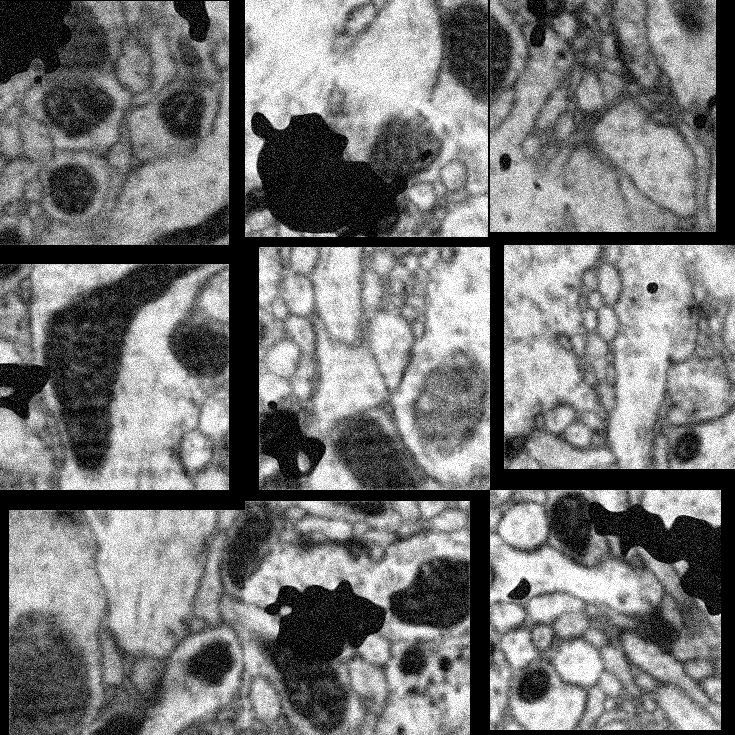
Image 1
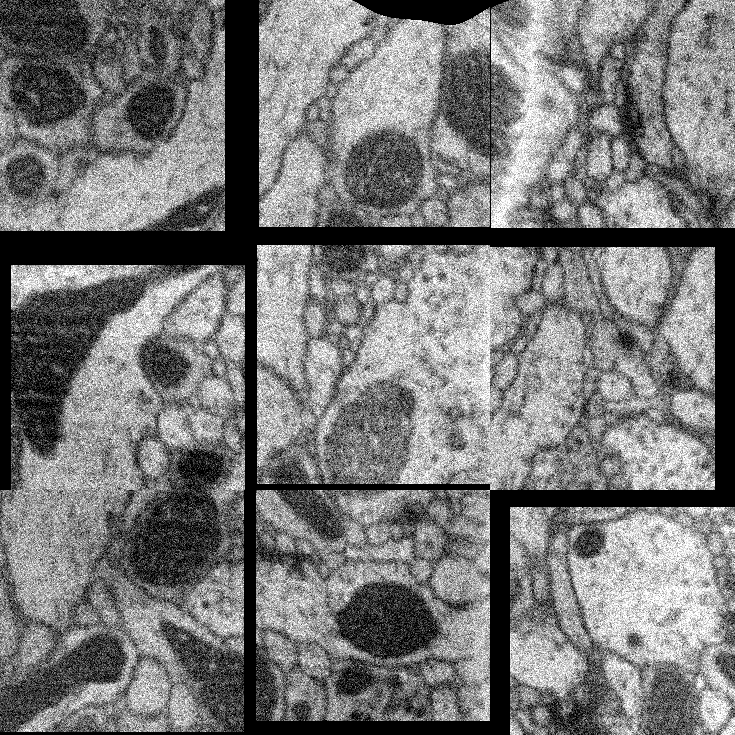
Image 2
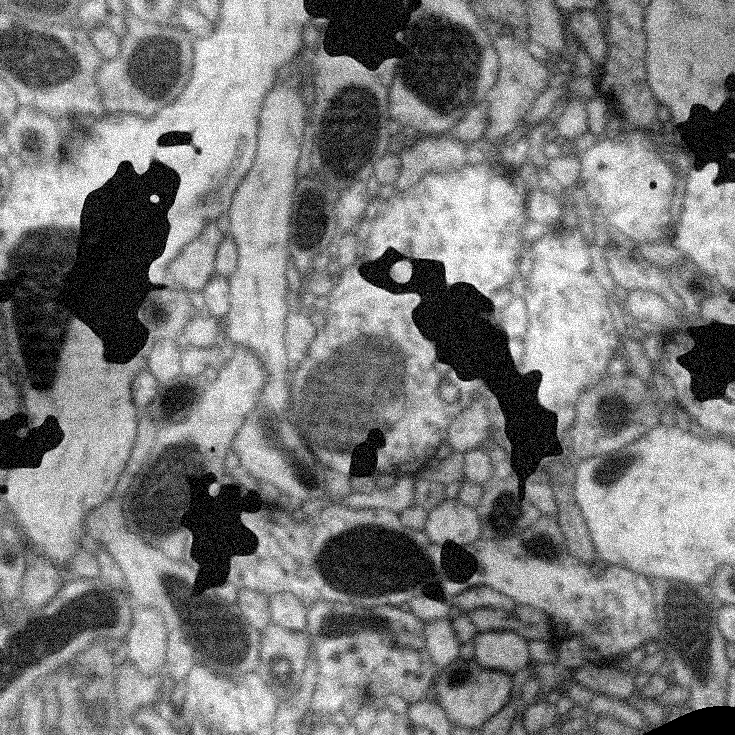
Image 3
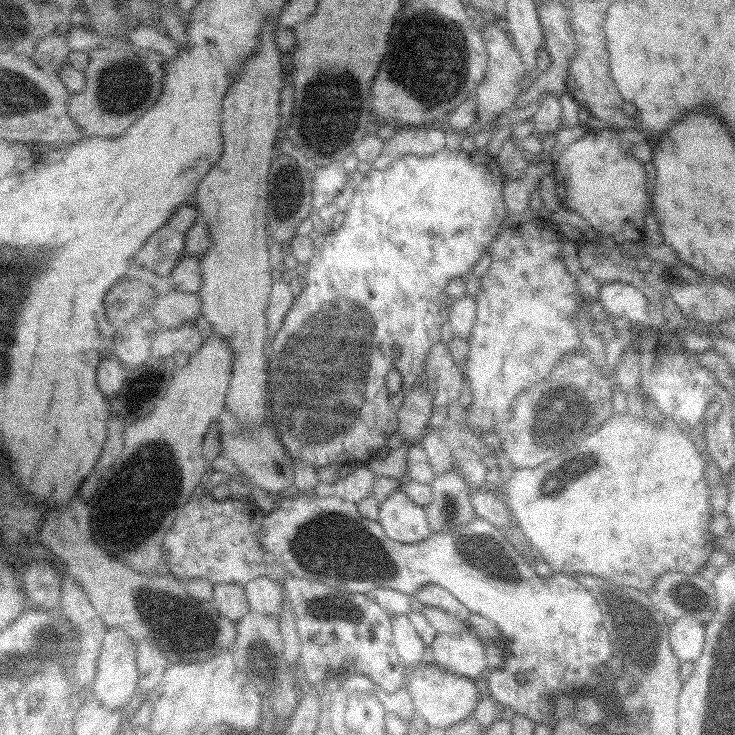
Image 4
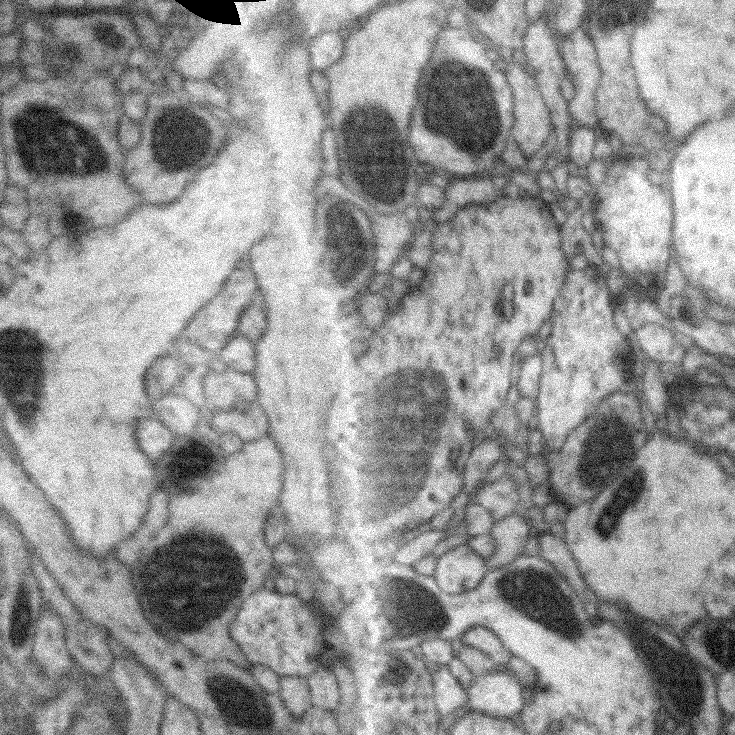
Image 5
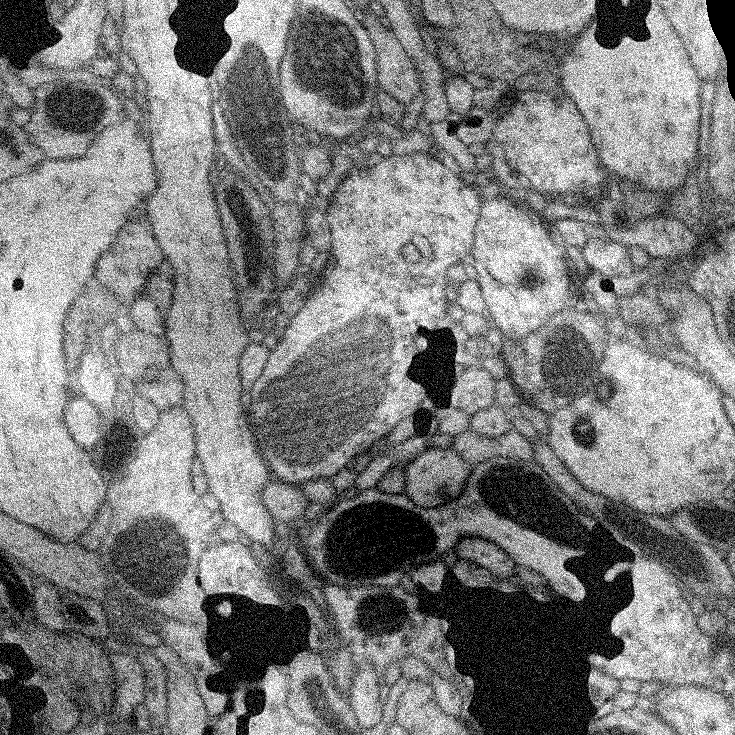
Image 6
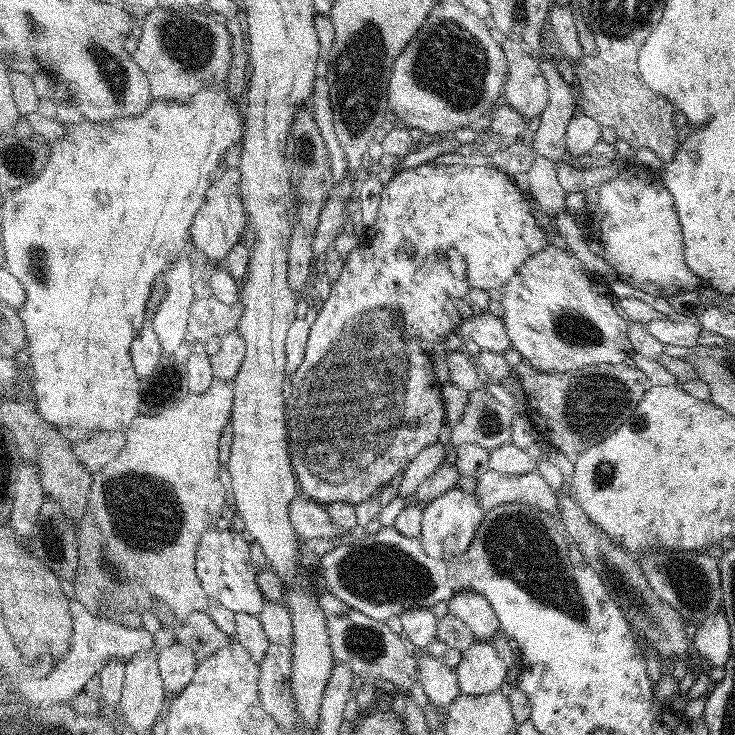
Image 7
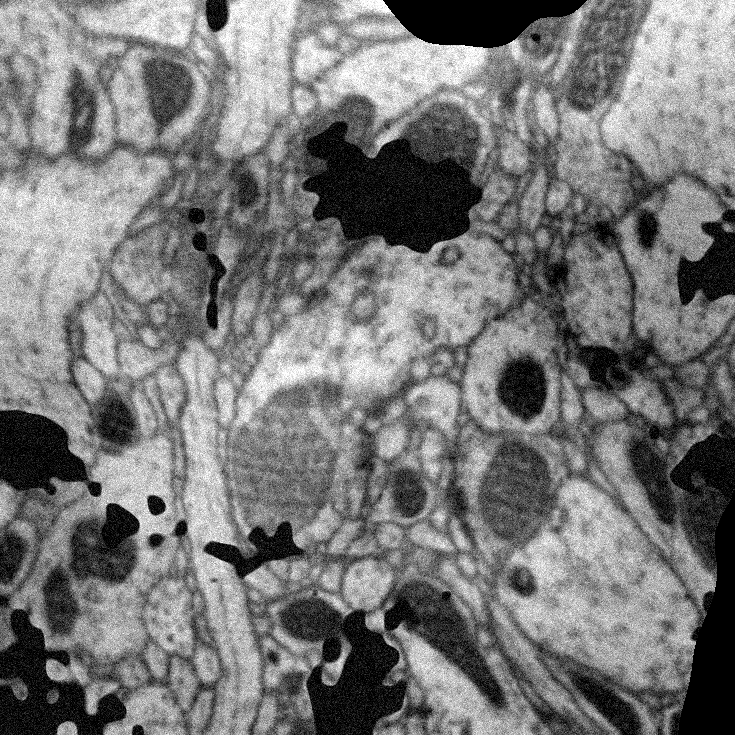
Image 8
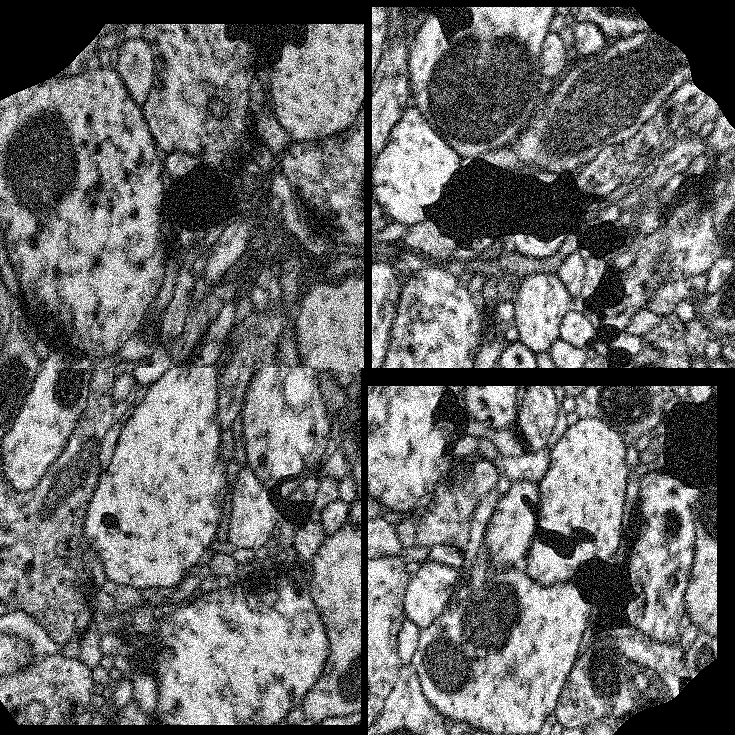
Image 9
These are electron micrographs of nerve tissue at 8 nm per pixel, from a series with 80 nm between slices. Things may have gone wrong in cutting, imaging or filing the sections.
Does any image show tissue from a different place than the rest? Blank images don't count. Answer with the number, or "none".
9

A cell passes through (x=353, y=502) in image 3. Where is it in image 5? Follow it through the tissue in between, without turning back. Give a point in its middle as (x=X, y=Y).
(x=410, y=554)

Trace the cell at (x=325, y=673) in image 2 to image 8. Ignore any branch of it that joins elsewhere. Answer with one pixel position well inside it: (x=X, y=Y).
(x=207, y=663)

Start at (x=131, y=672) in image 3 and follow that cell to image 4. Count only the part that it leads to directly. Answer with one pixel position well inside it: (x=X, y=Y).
(x=95, y=729)

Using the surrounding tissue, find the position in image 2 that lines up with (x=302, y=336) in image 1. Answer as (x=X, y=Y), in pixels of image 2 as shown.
(x=237, y=379)

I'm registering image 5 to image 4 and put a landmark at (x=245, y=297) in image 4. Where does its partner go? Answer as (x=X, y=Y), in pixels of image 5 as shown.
(x=306, y=389)

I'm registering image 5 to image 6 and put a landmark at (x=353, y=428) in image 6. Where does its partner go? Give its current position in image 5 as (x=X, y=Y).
(x=402, y=502)

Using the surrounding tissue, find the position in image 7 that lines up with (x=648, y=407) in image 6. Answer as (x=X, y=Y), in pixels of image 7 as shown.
(x=676, y=445)

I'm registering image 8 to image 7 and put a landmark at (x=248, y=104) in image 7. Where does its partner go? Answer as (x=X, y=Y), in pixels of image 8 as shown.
(x=201, y=159)

